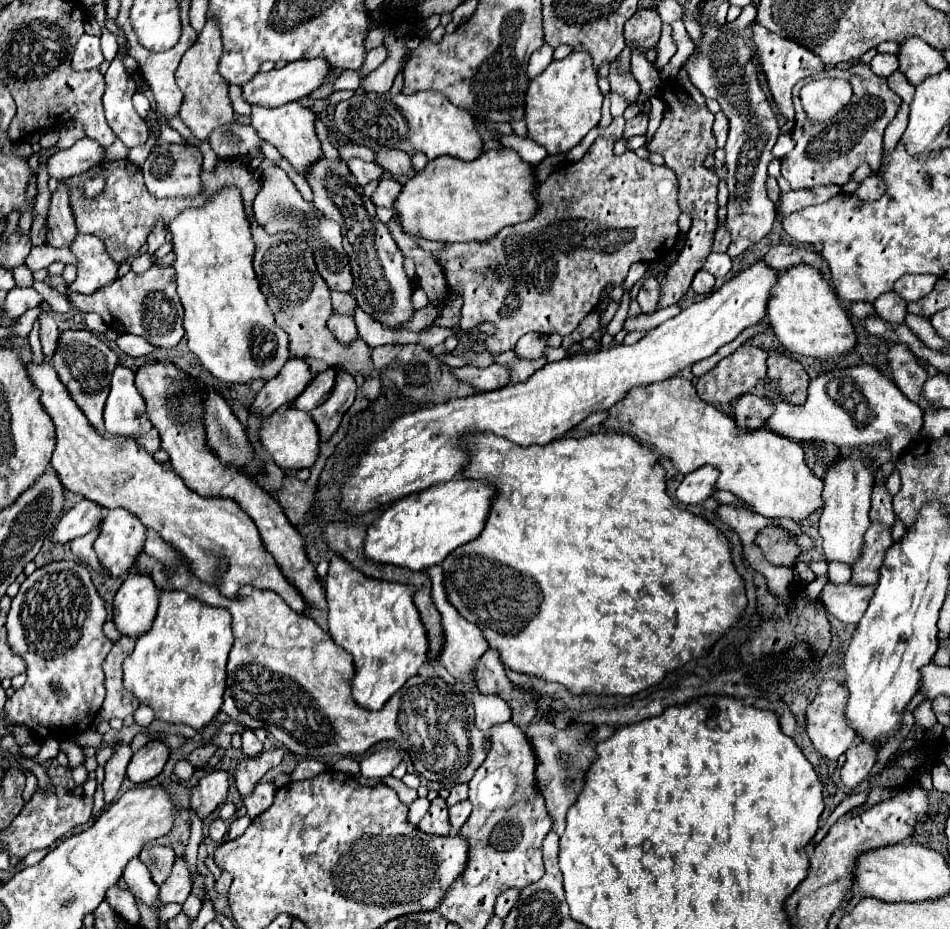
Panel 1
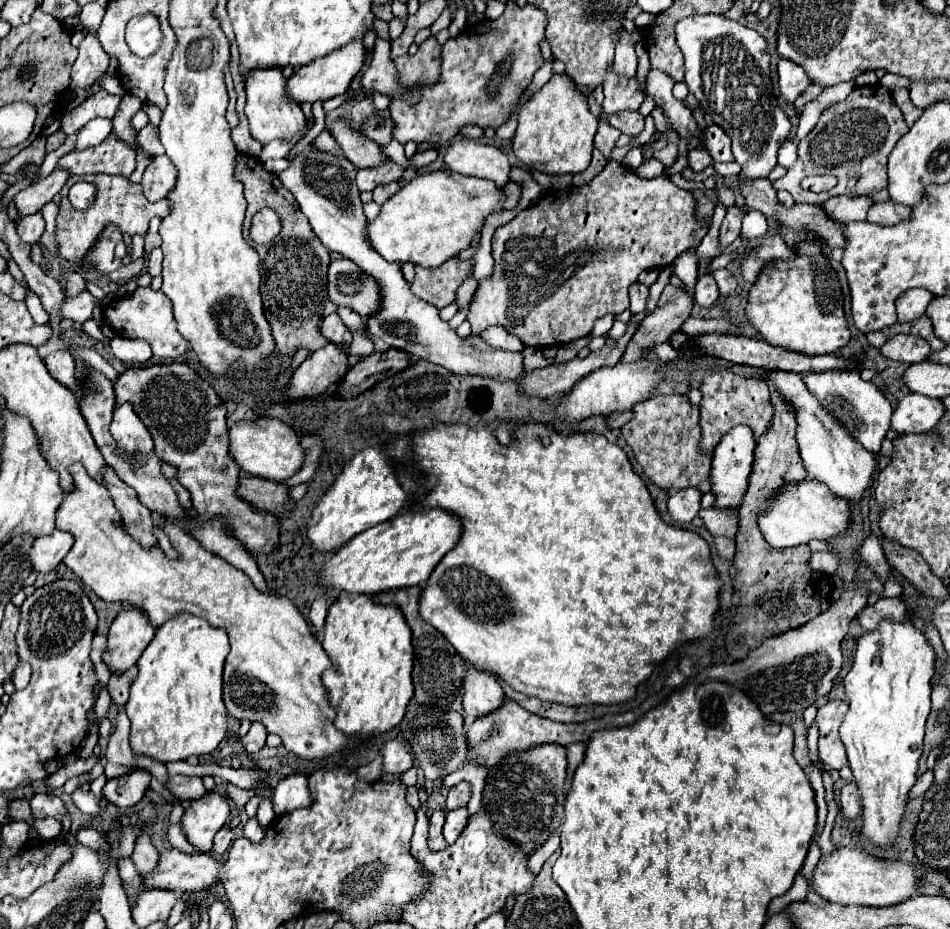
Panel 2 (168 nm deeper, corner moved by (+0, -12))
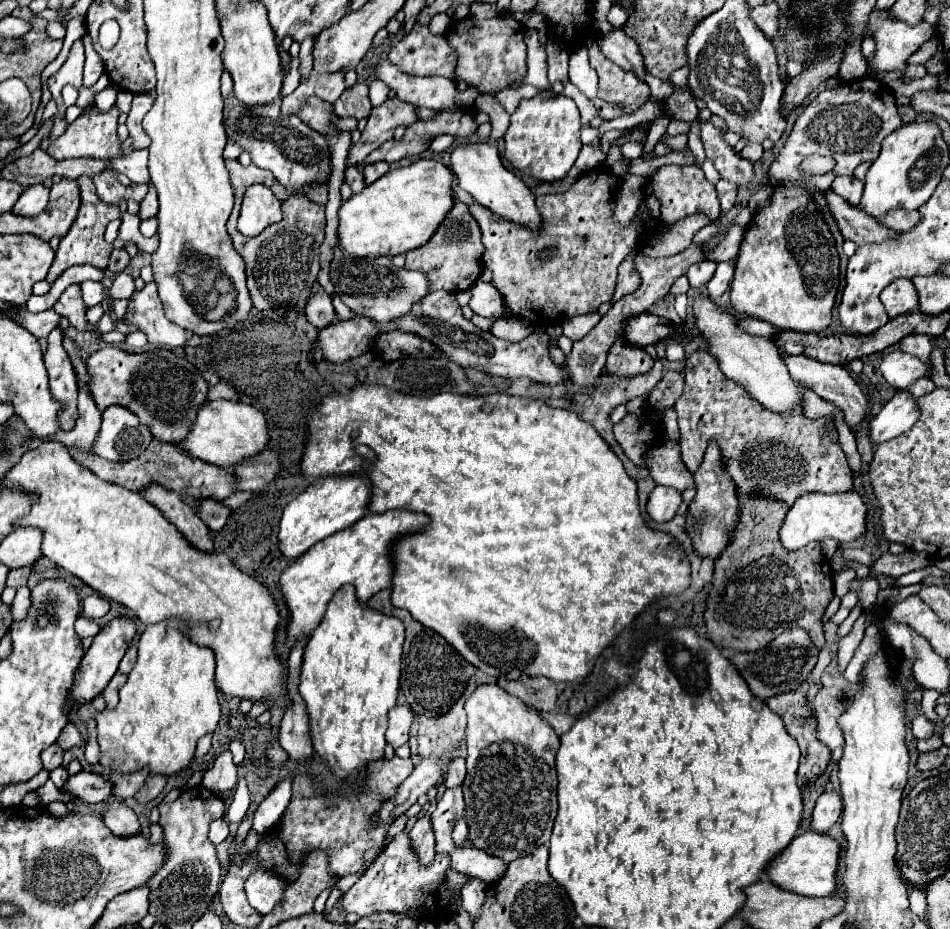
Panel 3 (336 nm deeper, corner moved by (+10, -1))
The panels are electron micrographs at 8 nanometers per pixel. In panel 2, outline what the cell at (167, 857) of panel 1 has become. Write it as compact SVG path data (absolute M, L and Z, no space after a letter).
M140 834L138 840L136 840L136 846L134 846L134 854L132 854L132 860L136 864L136 870L140 874L150 874L158 860L160 860L160 852L150 844L150 834Z

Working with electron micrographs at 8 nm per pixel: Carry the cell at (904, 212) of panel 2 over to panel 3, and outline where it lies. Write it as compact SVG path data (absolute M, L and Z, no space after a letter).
M894 209L892 213L884 215L882 219L878 219L884 227L894 229L894 231L908 231L914 229L920 223L920 213L918 211L908 211L908 209Z

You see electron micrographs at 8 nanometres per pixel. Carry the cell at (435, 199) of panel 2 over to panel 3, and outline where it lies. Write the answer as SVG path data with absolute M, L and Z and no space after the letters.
M420 159L408 167L388 171L372 185L366 185L362 193L342 203L338 211L338 245L350 257L402 255L418 249L434 235L434 229L454 205L452 179L452 171L434 159Z

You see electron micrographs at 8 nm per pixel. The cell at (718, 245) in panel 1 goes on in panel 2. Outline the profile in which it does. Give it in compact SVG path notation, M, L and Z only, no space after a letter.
M732 206L726 212L726 218L720 226L720 238L718 238L718 248L720 250L726 250L740 236L740 224L742 224L742 210Z

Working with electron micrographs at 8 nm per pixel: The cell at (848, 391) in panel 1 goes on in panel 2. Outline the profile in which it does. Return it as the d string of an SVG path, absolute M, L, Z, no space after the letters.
M830 370L818 374L810 372L804 376L804 384L814 394L814 398L822 404L822 408L850 432L852 438L856 438L868 452L878 454L880 442L886 438L890 430L892 406L876 384L862 380L858 370Z

